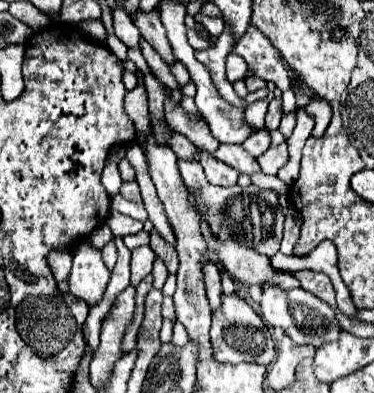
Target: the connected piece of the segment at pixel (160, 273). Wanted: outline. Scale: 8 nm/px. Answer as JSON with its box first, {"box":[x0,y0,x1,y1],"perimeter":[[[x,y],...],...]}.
{"box":[152,256,168,288],"perimeter":[[[156,256],[156,260],[154,260],[154,270],[152,270],[152,276],[154,276],[154,288],[162,288],[162,286],[164,286],[164,282],[166,282],[168,270],[166,270],[166,266],[158,260],[158,256]]]}

